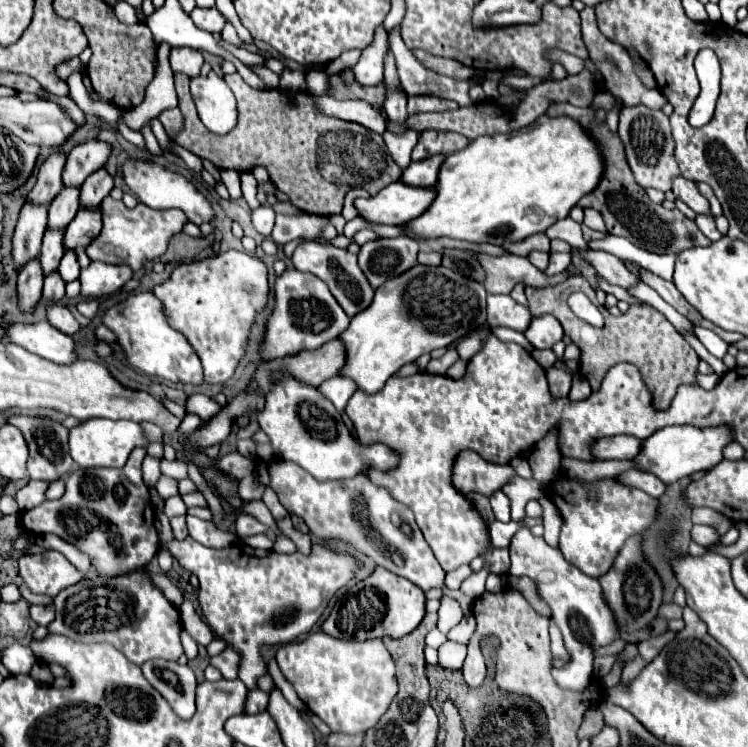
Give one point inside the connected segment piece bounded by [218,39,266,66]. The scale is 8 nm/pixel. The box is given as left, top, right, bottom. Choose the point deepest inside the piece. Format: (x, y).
(248, 57)

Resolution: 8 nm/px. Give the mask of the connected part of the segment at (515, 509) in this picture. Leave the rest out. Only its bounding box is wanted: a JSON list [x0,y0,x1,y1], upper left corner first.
[502,476,548,520]

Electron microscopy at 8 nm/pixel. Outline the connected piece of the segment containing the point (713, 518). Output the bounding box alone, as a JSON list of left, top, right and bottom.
[692,508,732,536]

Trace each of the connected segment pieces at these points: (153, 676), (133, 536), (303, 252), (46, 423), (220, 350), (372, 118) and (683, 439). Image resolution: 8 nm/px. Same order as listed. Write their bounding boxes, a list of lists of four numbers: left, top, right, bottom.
[[144,660,196,720],[22,448,160,576],[292,242,374,318],[8,416,74,482],[154,250,268,384],[318,98,386,134],[632,426,730,484]]

